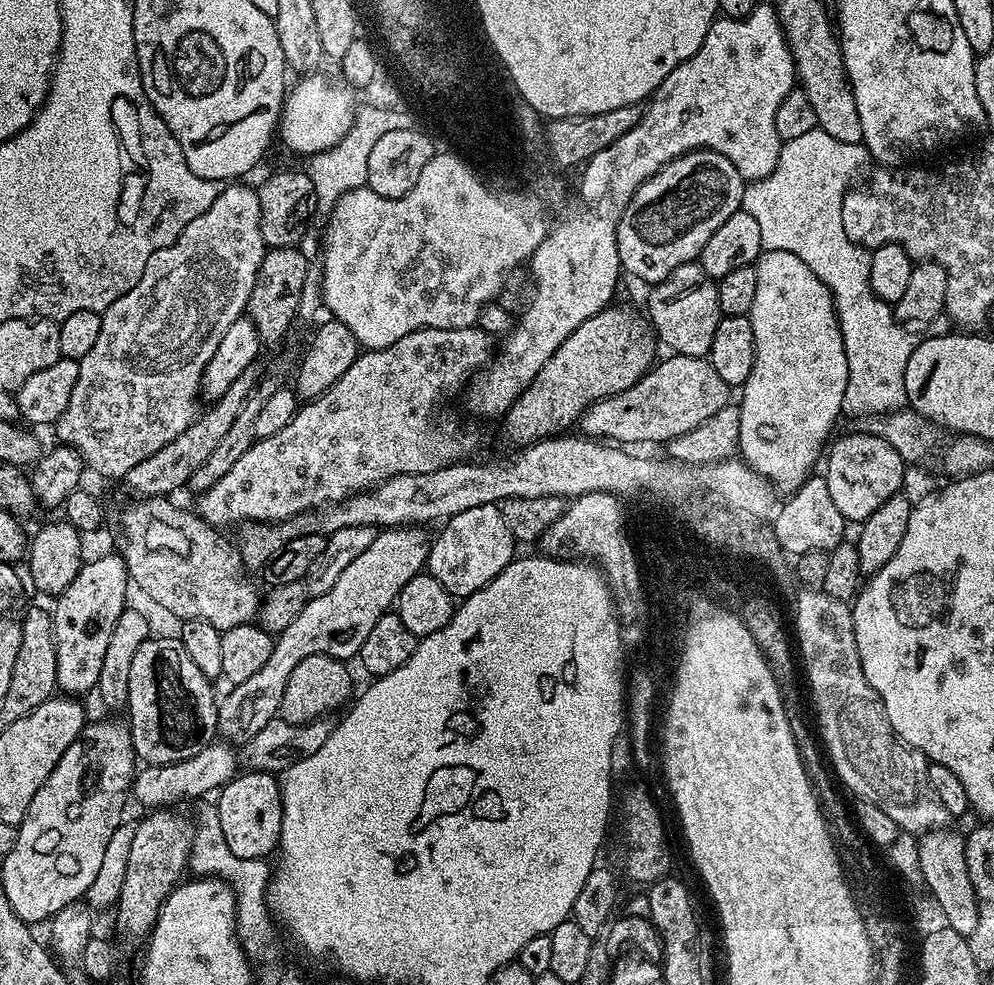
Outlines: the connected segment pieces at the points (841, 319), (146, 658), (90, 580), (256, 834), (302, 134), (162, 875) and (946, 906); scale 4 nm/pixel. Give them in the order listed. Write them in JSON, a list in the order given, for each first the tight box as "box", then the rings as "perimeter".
[{"box":[743,128,918,416],"perimeter":[[[815,128],[798,138],[783,141],[778,154],[778,166],[766,178],[753,180],[744,189],[743,211],[754,214],[758,222],[758,231],[762,234],[762,249],[786,250],[786,254],[796,254],[822,278],[830,290],[836,307],[836,317],[842,330],[842,346],[846,346],[846,366],[848,381],[844,395],[843,415],[883,416],[886,412],[899,412],[907,405],[908,395],[904,385],[906,362],[916,349],[918,336],[907,332],[905,325],[898,319],[893,305],[886,303],[870,286],[870,252],[869,249],[853,244],[842,226],[842,202],[844,196],[853,187],[852,179],[870,164],[868,149],[863,143],[851,144],[838,142],[830,138],[826,130]]]},{"box":[127,638,218,765],"perimeter":[[[149,638],[138,646],[134,662],[130,662],[128,683],[127,727],[132,733],[132,750],[144,759],[145,765],[173,764],[194,758],[217,737],[218,696],[212,693],[213,681],[208,680],[179,639]]]},{"box":[51,555,130,698],"perimeter":[[[111,555],[81,563],[74,582],[70,582],[70,586],[66,586],[66,590],[55,597],[56,608],[51,609],[56,686],[69,698],[83,697],[83,692],[91,693],[95,689],[98,674],[102,674],[106,646],[110,646],[110,634],[114,634],[114,626],[126,607],[124,595],[130,589],[128,571],[120,555]]]},{"box":[214,770,286,859],"perimeter":[[[244,770],[241,773],[221,790],[220,801],[215,801],[214,807],[230,852],[242,859],[265,859],[277,851],[282,839],[280,831],[286,828],[280,781],[271,772]]]},{"box":[279,74,356,158],"perimeter":[[[308,74],[297,79],[300,81],[293,88],[291,85],[290,91],[285,95],[284,110],[280,114],[279,143],[281,140],[290,151],[297,152],[301,158],[330,150],[330,146],[342,142],[356,117],[356,108],[352,104],[353,93],[343,83],[331,84],[326,77],[320,75]]]},{"box":[114,810,197,941],"perimeter":[[[152,810],[147,815],[136,825],[122,890],[114,905],[116,928],[128,940],[143,941],[151,933],[166,898],[189,867],[189,852],[195,842],[197,825],[180,810]]]},{"box":[914,827,978,936],"perimeter":[[[951,827],[933,828],[919,837],[914,862],[922,868],[923,887],[927,895],[937,900],[946,913],[948,927],[958,930],[958,934],[972,936],[978,926],[978,902],[974,886],[970,882],[970,870],[966,866],[963,835],[951,832]]]}]

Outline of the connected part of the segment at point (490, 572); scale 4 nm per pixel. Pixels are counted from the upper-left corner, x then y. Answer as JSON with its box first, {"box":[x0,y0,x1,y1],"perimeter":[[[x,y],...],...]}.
{"box":[427,504,518,598],"perimeter":[[[494,504],[474,506],[474,510],[462,510],[462,514],[454,514],[443,521],[441,530],[431,541],[428,550],[427,575],[438,578],[442,586],[454,597],[463,598],[482,590],[504,567],[517,555],[518,541],[506,530],[506,522],[502,518],[499,507]]]}

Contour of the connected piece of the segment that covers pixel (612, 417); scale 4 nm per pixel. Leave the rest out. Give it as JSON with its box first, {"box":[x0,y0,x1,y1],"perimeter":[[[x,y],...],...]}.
{"box":[582,354,730,446],"perimeter":[[[675,354],[669,357],[669,360],[661,359],[649,368],[638,383],[630,386],[630,390],[591,405],[582,417],[583,435],[603,438],[620,446],[663,445],[678,434],[686,434],[686,430],[694,430],[694,426],[706,422],[706,418],[714,418],[718,410],[727,406],[730,402],[730,386],[718,378],[718,370],[714,370],[708,359]]]}

